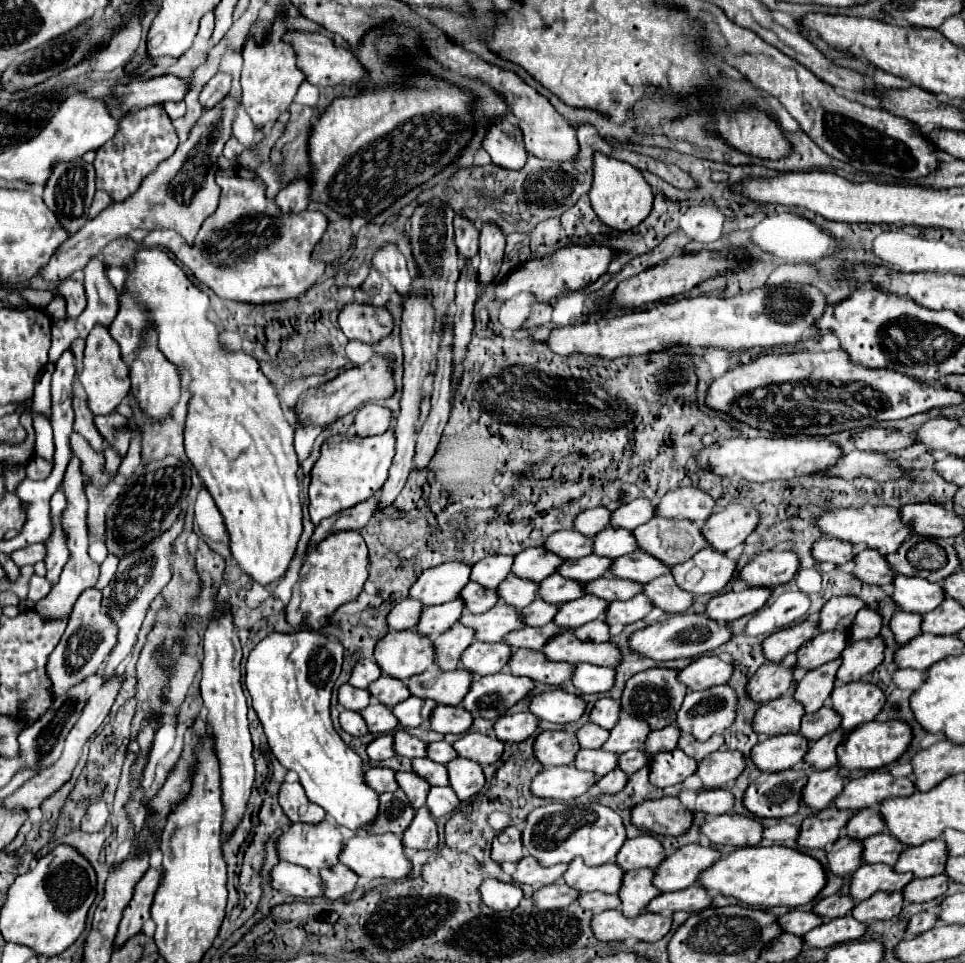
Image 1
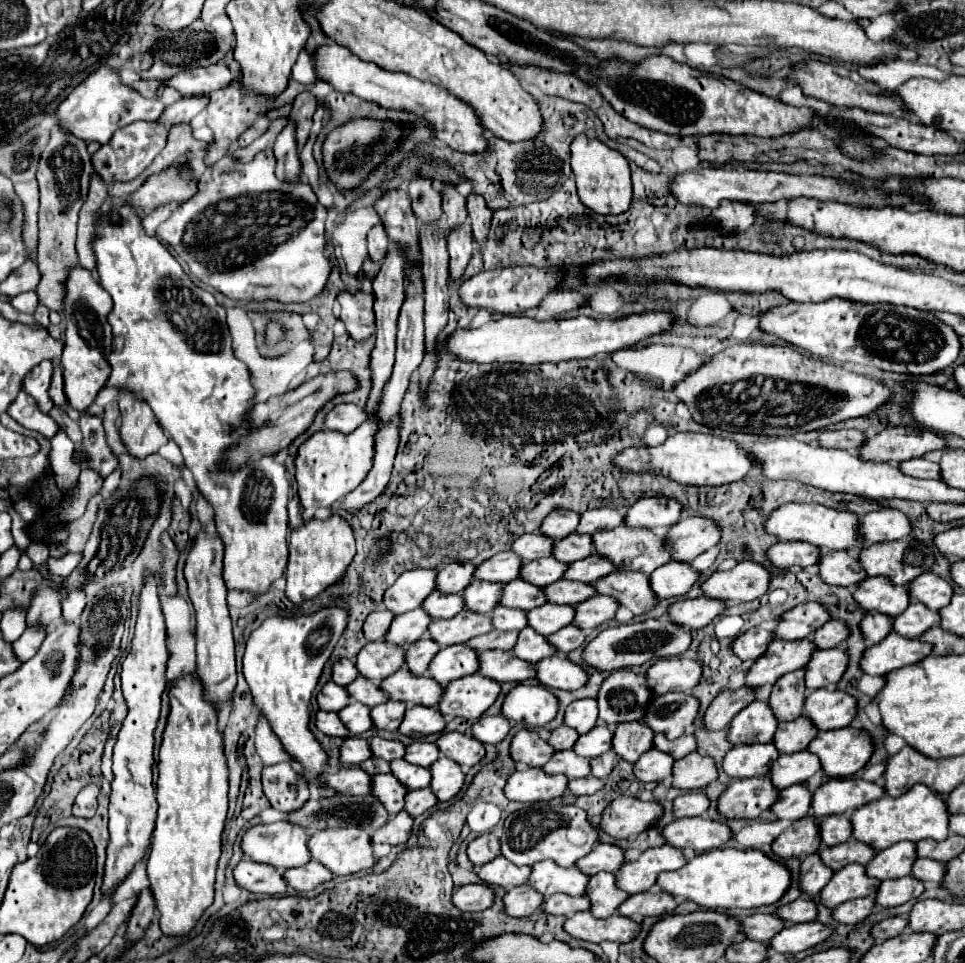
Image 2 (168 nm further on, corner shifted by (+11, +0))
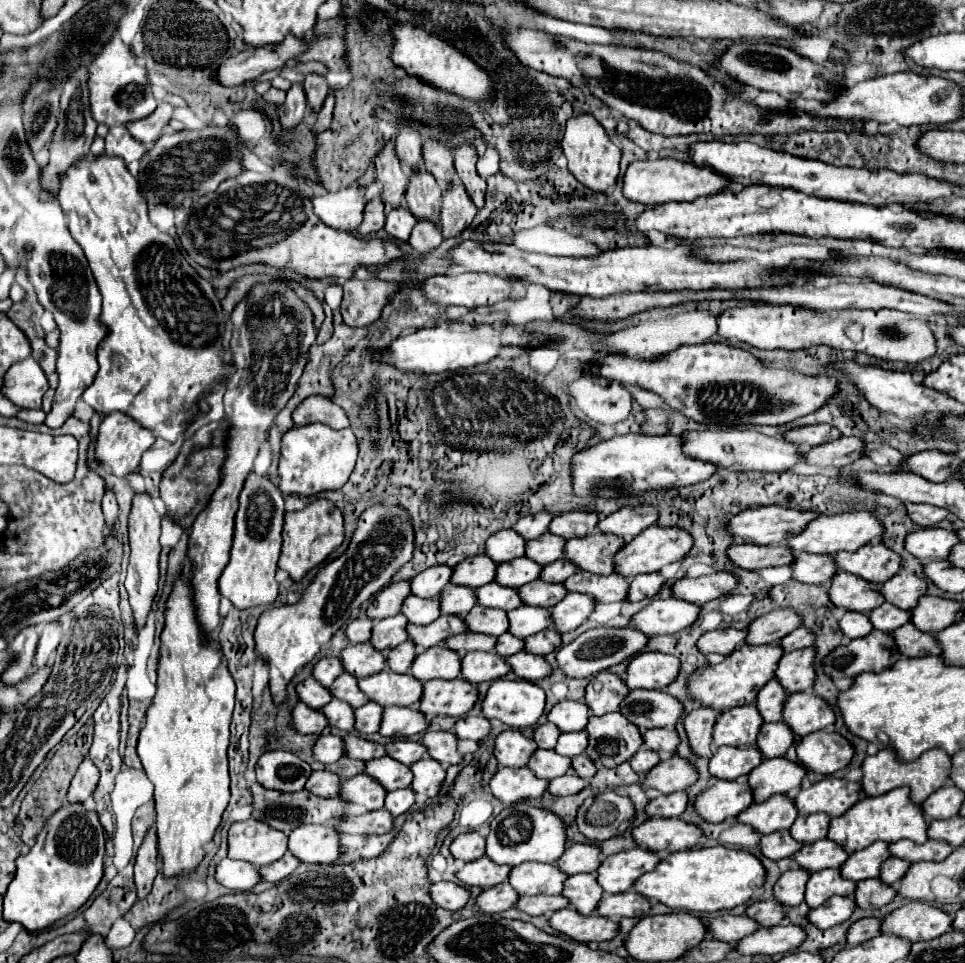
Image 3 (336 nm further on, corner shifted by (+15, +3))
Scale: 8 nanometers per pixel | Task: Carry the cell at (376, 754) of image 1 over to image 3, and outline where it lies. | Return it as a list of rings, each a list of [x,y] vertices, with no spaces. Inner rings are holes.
[[[328,734],[328,736],[320,736],[314,744],[314,758],[318,762],[324,764],[332,764],[338,762],[342,756],[346,756],[346,748],[344,748],[344,738],[338,734]]]

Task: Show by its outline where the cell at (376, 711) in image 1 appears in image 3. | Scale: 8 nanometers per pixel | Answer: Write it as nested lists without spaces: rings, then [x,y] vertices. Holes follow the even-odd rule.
[[[332,698],[320,710],[326,714],[328,724],[332,728],[338,728],[338,730],[344,730],[344,732],[354,732],[354,708],[350,704]]]

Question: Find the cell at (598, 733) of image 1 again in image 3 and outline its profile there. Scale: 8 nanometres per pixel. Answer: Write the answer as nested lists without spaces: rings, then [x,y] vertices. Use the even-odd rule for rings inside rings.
[[[546,722],[546,724],[542,724],[542,726],[536,728],[534,740],[536,740],[538,748],[554,748],[560,734],[562,734],[562,732],[560,732],[560,728],[558,728],[556,724]]]

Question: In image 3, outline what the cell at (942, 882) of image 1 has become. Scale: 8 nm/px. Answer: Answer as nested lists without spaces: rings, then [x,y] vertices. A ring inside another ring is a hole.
[[[878,878],[862,880],[856,884],[856,904],[860,908],[882,908],[896,898],[896,888],[884,884]]]

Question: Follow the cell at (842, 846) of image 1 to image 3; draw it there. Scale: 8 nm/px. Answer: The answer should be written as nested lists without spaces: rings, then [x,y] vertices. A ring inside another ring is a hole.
[[[794,868],[794,870],[786,870],[782,874],[782,878],[776,882],[774,886],[774,896],[780,904],[792,908],[798,906],[804,900],[804,892],[806,892],[806,882],[808,882],[810,874],[804,872],[804,868]]]

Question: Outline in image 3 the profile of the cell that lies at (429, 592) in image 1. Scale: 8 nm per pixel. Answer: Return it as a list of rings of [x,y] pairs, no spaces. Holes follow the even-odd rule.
[[[410,580],[392,582],[376,594],[376,598],[370,602],[366,614],[372,620],[382,620],[382,618],[396,616],[396,614],[400,614],[402,604],[404,604],[408,594],[410,594]]]

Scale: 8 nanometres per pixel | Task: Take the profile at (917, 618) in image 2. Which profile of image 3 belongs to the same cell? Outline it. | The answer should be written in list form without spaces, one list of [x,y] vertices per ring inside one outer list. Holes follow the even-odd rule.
[[[884,602],[880,608],[872,610],[872,612],[868,614],[868,618],[870,618],[870,622],[874,624],[874,628],[876,628],[876,630],[882,630],[882,632],[892,634],[896,628],[904,626],[906,622],[910,622],[912,614],[910,614],[910,612],[906,612],[906,610],[896,608],[894,604]]]

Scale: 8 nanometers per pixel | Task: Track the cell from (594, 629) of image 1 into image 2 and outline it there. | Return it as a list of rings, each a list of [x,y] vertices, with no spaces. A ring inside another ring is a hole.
[[[568,625],[568,627],[552,633],[552,637],[548,639],[548,643],[552,643],[556,647],[558,655],[568,655],[576,647],[580,647],[584,643],[584,639],[586,639],[584,633],[576,625]]]

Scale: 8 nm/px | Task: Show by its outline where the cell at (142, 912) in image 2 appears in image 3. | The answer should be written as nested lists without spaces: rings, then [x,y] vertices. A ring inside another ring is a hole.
[[[150,830],[136,854],[134,864],[134,882],[138,890],[138,900],[144,900],[144,896],[148,896],[148,890],[152,888],[156,876],[158,876],[158,850],[154,830]]]

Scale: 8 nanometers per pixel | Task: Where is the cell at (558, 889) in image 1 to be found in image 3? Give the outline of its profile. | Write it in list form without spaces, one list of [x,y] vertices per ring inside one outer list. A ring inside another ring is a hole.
[[[504,882],[504,884],[498,884],[494,888],[484,890],[476,898],[476,904],[486,914],[498,914],[498,912],[506,912],[506,910],[514,908],[518,898],[520,898],[518,892],[508,882]]]

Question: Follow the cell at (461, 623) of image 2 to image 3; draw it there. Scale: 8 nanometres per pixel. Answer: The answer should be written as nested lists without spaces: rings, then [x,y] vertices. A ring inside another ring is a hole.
[[[444,614],[428,626],[408,624],[408,636],[420,648],[432,648],[432,646],[444,642],[446,638],[450,638],[454,634],[464,634],[464,632],[468,632],[468,626],[466,626],[464,618],[456,616],[456,614]]]

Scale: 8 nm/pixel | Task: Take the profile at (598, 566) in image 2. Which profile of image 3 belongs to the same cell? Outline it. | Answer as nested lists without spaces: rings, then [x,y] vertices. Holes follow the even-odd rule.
[[[560,558],[548,566],[544,566],[544,572],[540,574],[542,580],[546,582],[564,582],[566,578],[570,578],[572,574],[576,574],[580,568],[576,564],[572,564],[570,560],[566,558]]]

